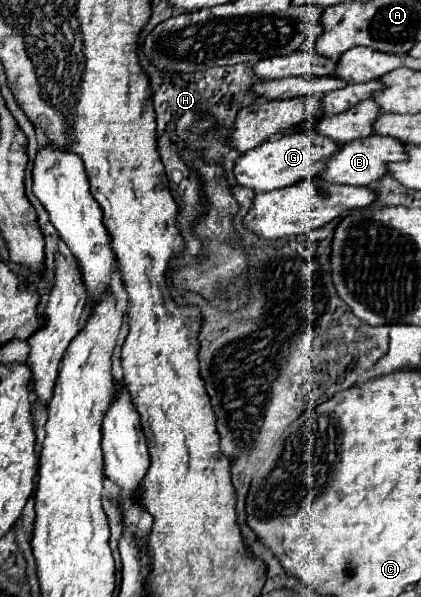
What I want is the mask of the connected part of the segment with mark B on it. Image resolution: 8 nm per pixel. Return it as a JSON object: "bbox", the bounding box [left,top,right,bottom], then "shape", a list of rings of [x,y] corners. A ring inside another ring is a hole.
{"bbox":[319,135,405,185],"shape":[[[371,135],[365,139],[355,139],[349,143],[343,143],[337,153],[327,157],[325,169],[319,173],[319,179],[327,183],[339,183],[339,185],[371,185],[379,177],[387,173],[387,163],[391,161],[403,161],[405,151],[401,141],[393,141],[393,137],[381,137],[381,135]]]}

